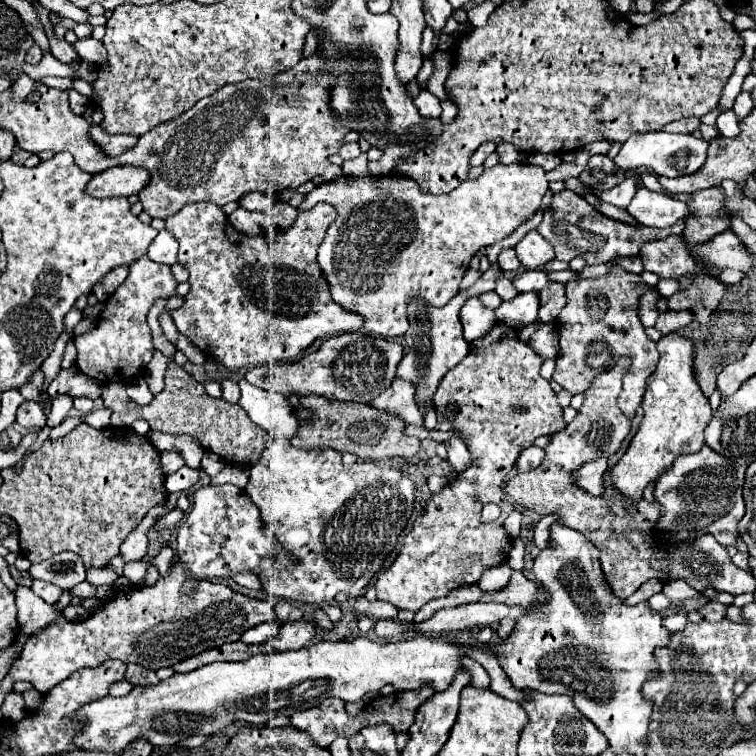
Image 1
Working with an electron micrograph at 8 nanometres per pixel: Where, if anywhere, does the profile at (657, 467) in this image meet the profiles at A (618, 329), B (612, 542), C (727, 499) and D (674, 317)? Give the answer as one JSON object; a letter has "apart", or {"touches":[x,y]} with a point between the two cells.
{"A":{"touches":[652,373]},"B":{"touches":[631,501]},"C":{"touches":[679,456]},"D":{"touches":[670,332]}}

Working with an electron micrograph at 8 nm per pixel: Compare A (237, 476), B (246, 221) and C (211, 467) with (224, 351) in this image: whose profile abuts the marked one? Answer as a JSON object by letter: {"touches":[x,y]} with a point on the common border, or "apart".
{"A":"apart","B":{"touches":[241,230]},"C":"apart"}

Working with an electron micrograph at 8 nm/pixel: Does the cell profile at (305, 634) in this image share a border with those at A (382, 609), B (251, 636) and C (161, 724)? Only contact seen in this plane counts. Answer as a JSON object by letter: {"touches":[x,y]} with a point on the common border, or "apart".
{"A":"apart","B":{"touches":[276,633]},"C":{"touches":[296,649]}}

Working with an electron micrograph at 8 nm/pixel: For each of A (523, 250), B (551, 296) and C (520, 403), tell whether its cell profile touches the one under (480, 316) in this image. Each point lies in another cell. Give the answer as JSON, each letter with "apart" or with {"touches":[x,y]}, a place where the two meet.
{"A":"apart","B":"apart","C":{"touches":[484,335]}}

